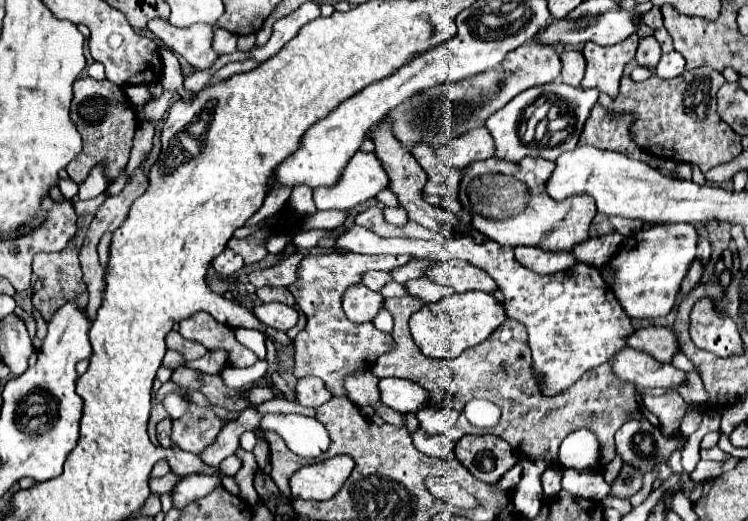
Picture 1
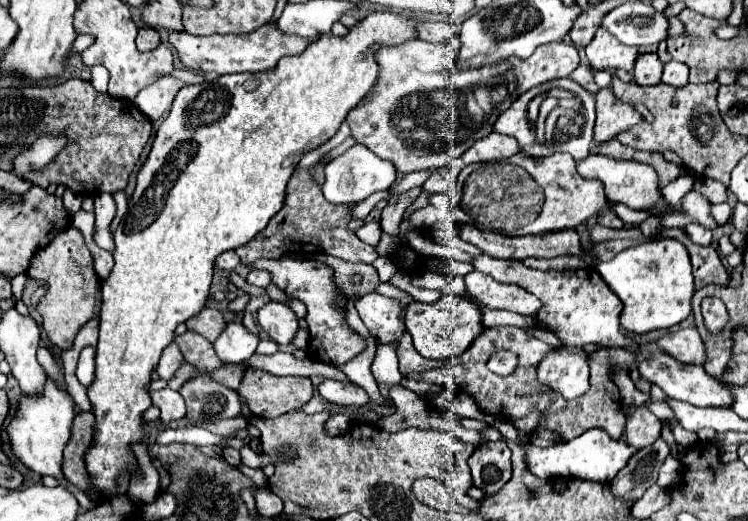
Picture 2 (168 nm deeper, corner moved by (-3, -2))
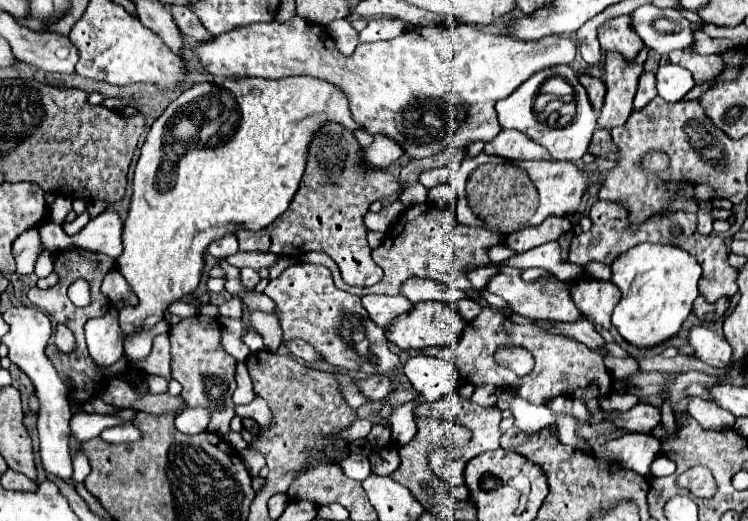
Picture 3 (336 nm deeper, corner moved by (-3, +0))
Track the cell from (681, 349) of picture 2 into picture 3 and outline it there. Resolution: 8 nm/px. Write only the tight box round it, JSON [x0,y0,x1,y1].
[689,327,731,367]

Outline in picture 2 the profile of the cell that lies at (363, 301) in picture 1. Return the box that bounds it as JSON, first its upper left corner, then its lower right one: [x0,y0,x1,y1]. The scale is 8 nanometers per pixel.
[355,293,403,343]

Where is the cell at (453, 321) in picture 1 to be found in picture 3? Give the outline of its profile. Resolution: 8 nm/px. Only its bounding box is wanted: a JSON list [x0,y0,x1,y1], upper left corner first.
[385,301,465,349]

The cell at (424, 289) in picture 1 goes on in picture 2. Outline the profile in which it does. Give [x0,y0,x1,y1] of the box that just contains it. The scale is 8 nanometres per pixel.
[439,277,465,295]

